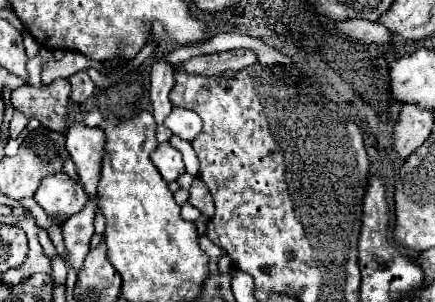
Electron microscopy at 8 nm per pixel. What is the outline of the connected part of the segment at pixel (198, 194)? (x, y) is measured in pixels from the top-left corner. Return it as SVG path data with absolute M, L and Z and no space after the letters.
M200 178L194 180L194 184L192 184L192 188L190 188L190 200L188 200L188 202L190 202L194 208L198 208L204 216L208 216L208 218L214 216L212 194L208 192L206 184L204 184Z

